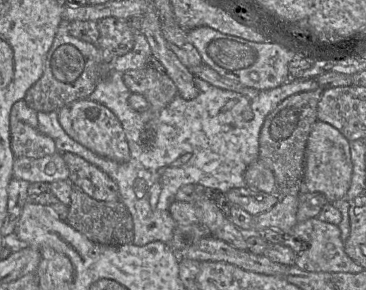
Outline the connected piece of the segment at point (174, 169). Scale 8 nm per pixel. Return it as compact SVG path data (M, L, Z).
M112 69L107 77L99 81L88 99L109 108L121 122L130 150L130 159L124 163L99 156L69 137L59 122L57 111L37 113L38 130L53 139L57 152L76 154L100 168L115 181L119 189L119 201L125 205L132 217L132 243L136 246L154 241L167 244L171 242L177 223L171 216L169 207L182 186L201 185L209 192L221 193L227 193L232 188L245 187L244 172L251 163L259 159L259 135L266 116L287 97L319 88L315 79L295 78L279 87L260 91L255 98L249 99L234 91L217 88L197 76L194 77L194 83L199 91L194 99L186 100L177 94L159 115L154 115L149 109L139 112L129 105L128 98L132 92L123 81L123 73Z

